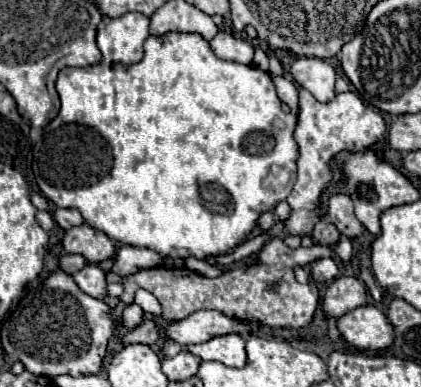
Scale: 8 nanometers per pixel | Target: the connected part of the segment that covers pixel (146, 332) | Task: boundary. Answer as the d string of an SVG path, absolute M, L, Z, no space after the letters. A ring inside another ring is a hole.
M146 316L144 322L140 326L136 326L134 330L130 330L126 336L124 336L124 344L132 344L132 342L140 342L140 344L156 344L160 338L160 328L156 324L156 318L154 316Z

